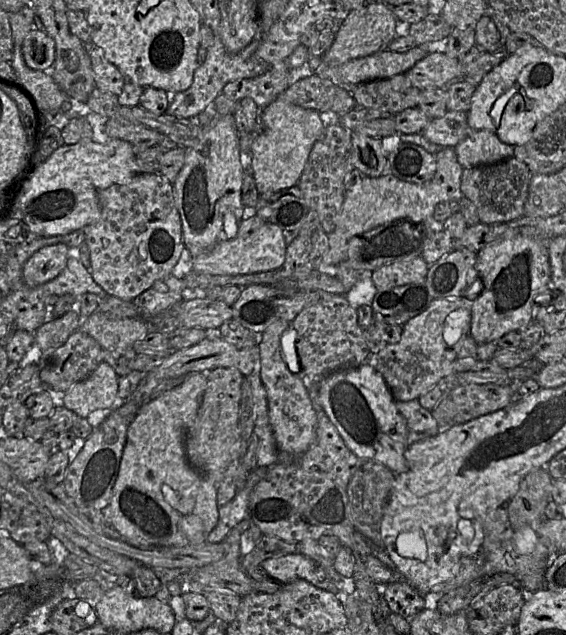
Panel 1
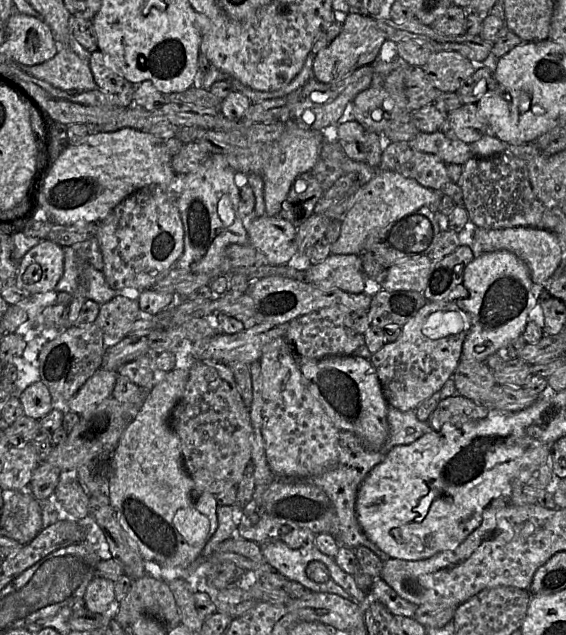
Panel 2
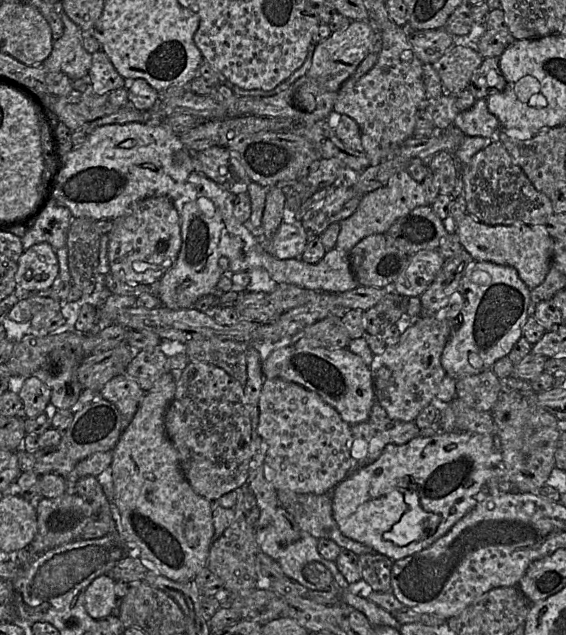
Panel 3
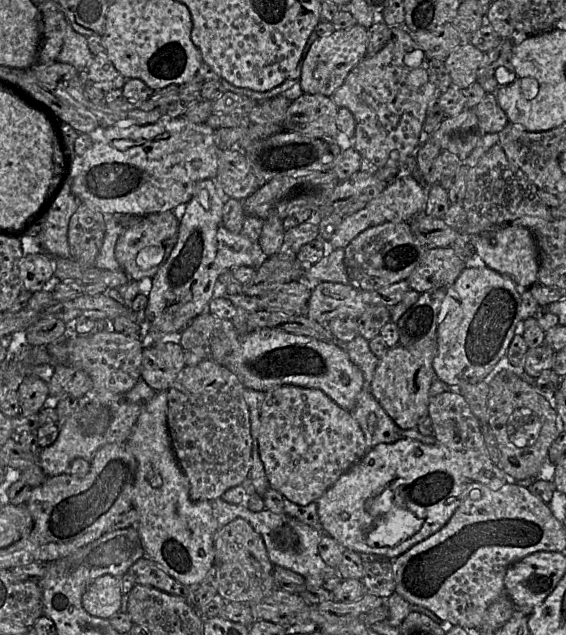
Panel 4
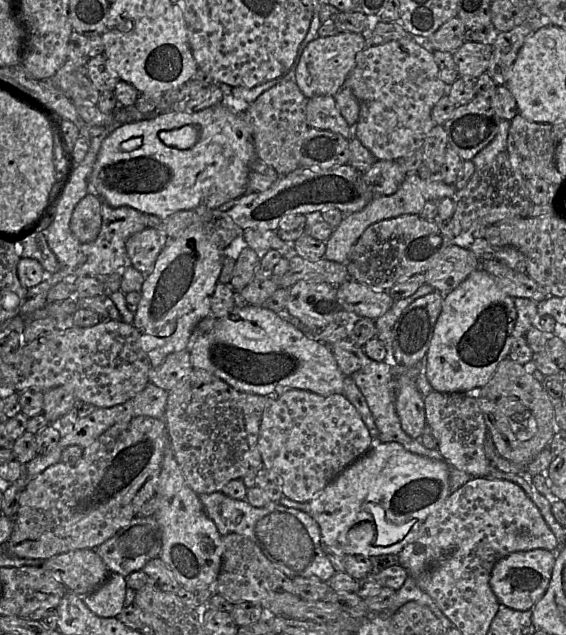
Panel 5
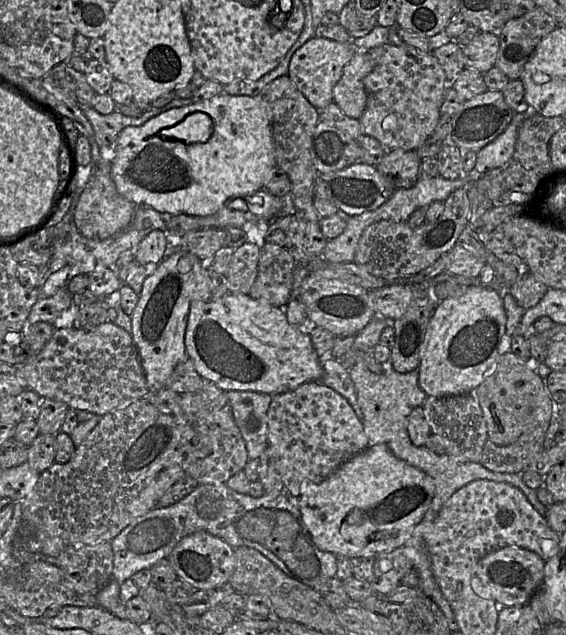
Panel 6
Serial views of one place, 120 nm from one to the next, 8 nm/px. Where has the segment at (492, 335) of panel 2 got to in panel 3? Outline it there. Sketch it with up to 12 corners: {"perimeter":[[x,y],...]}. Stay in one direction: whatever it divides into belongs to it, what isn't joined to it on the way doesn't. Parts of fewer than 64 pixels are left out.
{"perimeter":[[473,262],[440,359],[455,379],[491,369],[523,335],[517,270]]}

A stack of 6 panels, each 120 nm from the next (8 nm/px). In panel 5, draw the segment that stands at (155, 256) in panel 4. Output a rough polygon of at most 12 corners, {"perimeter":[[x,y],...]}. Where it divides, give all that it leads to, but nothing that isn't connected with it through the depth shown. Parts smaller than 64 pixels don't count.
{"perimeter":[[145,228],[125,245],[130,264],[148,275],[168,239]]}

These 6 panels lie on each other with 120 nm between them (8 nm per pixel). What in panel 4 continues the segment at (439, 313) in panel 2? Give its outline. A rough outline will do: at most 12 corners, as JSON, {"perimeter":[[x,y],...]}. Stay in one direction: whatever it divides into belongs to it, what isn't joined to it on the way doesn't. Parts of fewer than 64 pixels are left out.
{"perimeter":[[436,338],[379,358],[370,392],[401,430],[428,414]]}

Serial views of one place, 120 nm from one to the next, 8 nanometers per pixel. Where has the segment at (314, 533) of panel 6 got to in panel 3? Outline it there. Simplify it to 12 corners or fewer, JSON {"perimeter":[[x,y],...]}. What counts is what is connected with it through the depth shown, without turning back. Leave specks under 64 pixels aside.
{"perimeter":[[499,437],[388,444],[332,492],[348,538],[429,547],[501,465]]}

